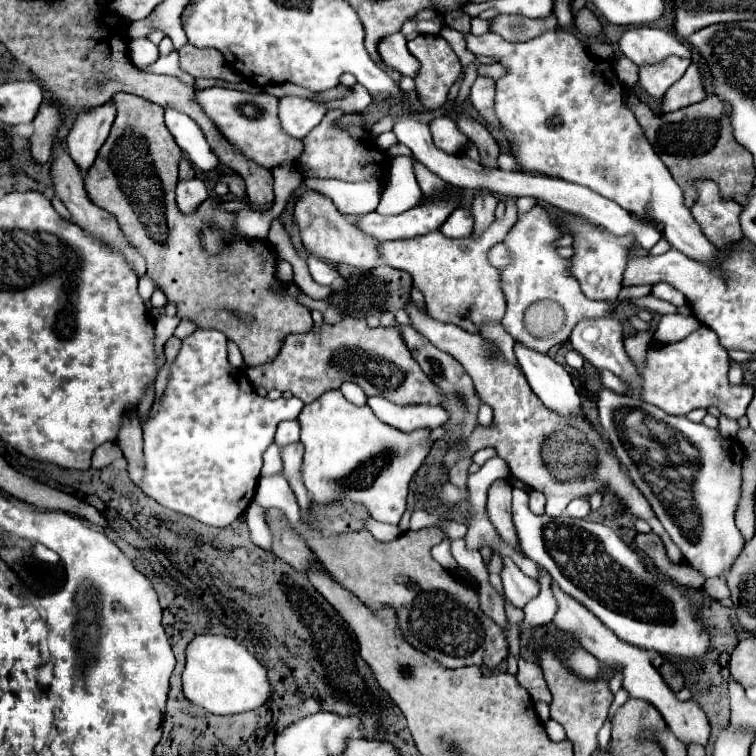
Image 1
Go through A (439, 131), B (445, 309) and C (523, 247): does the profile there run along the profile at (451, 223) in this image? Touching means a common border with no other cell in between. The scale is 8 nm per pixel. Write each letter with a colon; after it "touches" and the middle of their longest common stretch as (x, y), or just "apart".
A: apart
B: touches (453, 237)
C: apart

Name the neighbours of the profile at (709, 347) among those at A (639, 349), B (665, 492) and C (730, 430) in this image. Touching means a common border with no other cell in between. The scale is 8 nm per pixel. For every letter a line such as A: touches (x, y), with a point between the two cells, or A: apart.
A: touches (645, 358)
B: touches (659, 407)
C: touches (728, 416)

